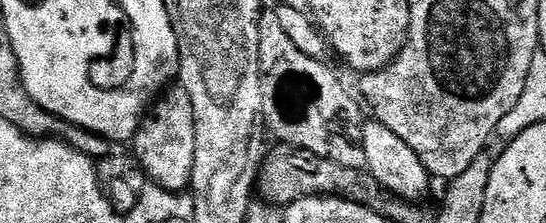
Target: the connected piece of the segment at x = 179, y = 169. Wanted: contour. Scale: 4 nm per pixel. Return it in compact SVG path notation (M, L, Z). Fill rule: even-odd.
M179 86L161 91L152 107L140 121L134 137L134 155L144 167L144 175L155 187L171 192L185 191L191 185L194 170L194 102Z

